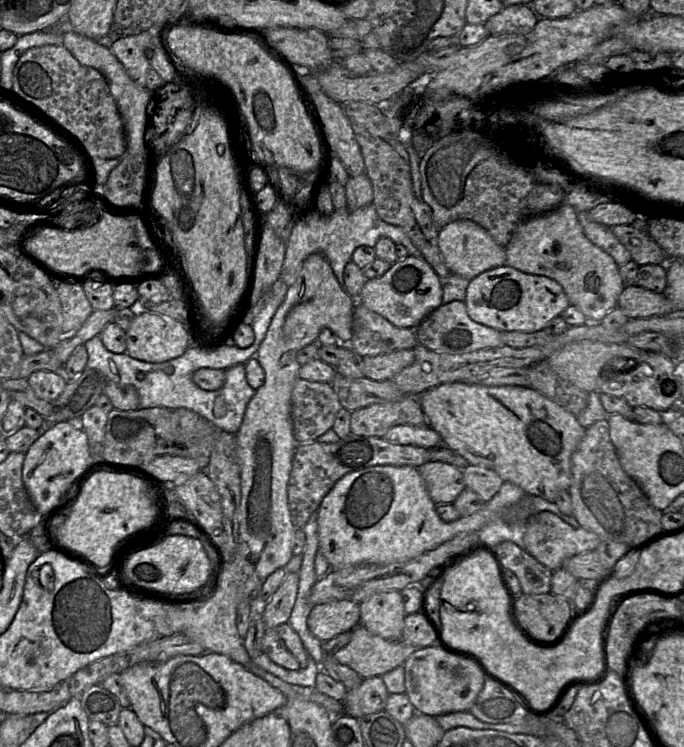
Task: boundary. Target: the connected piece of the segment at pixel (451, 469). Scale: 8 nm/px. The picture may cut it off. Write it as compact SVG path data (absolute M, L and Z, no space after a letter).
M427 462L417 468L435 505L452 504L466 488L462 470L445 462Z

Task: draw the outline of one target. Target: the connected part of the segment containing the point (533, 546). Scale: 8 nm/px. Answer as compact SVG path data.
M551 512L535 513L524 524L525 551L540 564L551 571L558 570L570 557L589 551L594 551L601 538L582 527L573 528Z

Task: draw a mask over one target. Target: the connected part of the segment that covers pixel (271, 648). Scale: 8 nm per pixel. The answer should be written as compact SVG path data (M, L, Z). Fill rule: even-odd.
M289 623L265 630L262 653L289 670L304 669L309 662L309 654L301 638Z

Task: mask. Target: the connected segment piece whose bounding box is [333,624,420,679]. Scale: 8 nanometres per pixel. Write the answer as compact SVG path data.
M362 624L352 630L350 642L333 654L334 659L344 664L363 679L383 674L403 665L418 647L402 639L388 641L369 632Z

